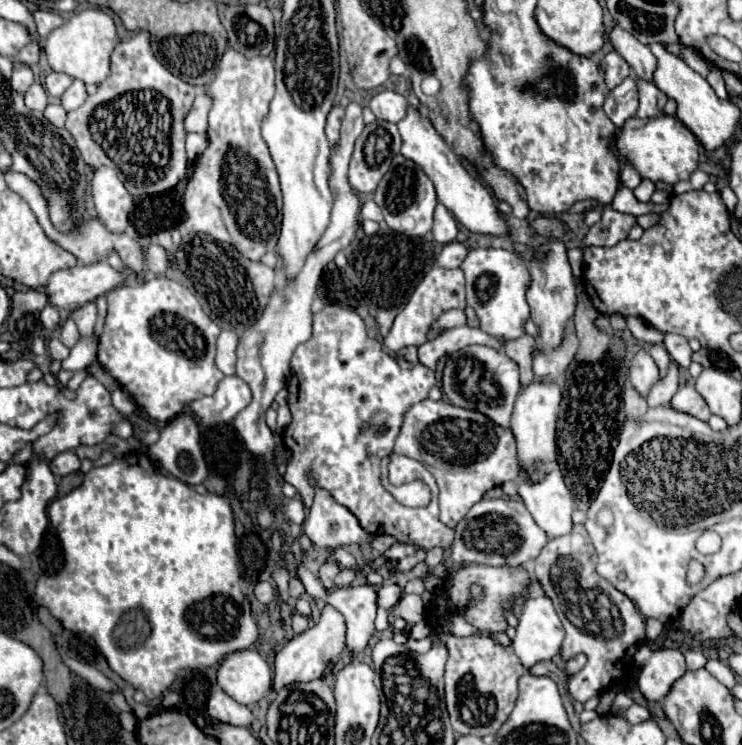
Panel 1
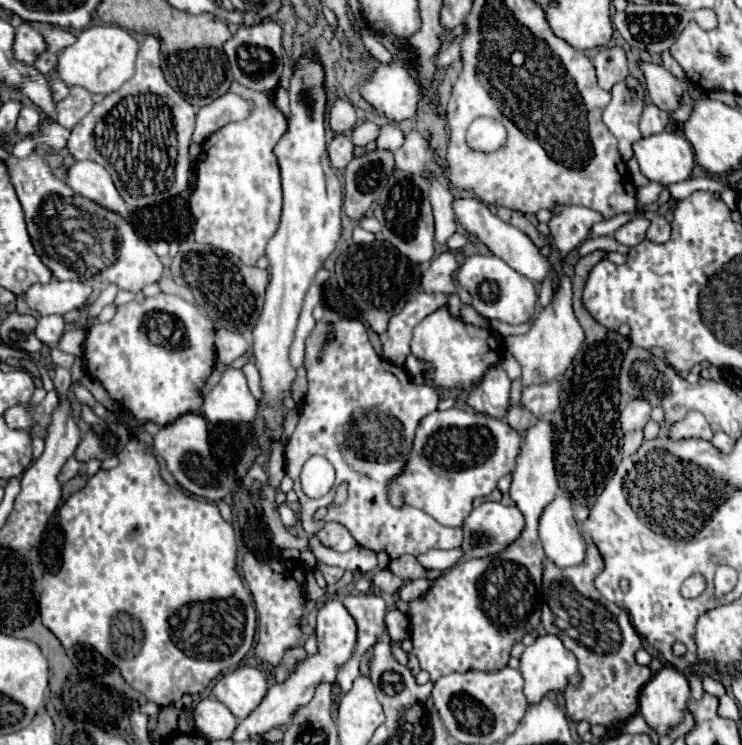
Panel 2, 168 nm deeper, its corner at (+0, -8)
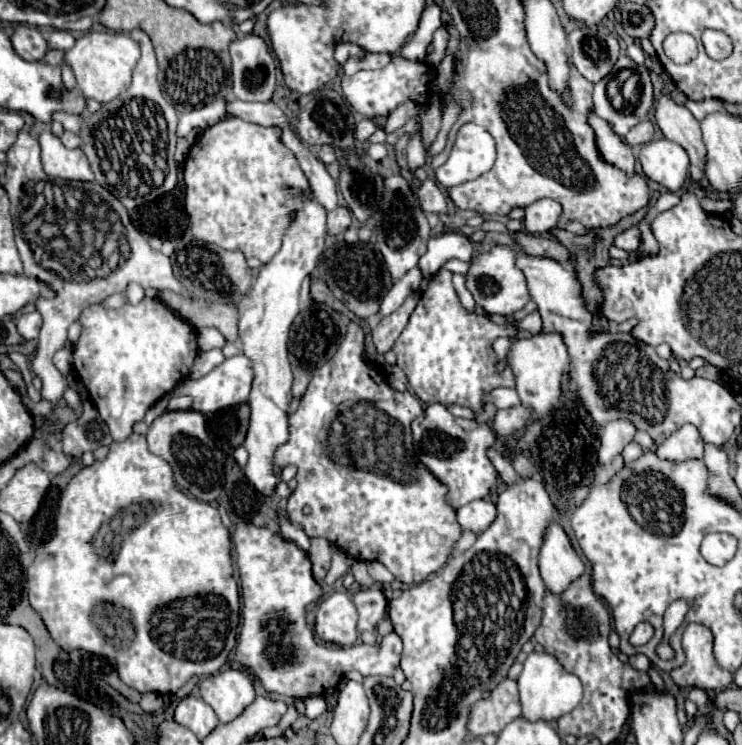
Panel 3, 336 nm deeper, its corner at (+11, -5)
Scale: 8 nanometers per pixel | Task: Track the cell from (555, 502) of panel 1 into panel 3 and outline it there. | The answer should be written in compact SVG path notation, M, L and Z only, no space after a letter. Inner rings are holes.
M558 523L546 531L540 551L540 575L550 593L564 593L576 577L584 575L584 563L572 549L572 543Z

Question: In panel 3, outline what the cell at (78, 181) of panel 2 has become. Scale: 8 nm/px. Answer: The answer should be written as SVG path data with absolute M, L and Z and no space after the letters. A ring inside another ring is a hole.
M42 131L38 135L40 143L40 159L42 167L50 177L70 179L70 181L92 181L94 175L90 171L90 163L84 157L82 149L66 149L50 131Z

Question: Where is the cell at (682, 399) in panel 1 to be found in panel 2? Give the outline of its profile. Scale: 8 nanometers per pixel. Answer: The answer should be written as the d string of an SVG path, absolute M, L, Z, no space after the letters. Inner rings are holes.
M689 412L683 420L677 420L671 430L669 436L679 440L679 438L703 438L703 440L711 440L713 438L713 430L707 424L705 416L701 412Z

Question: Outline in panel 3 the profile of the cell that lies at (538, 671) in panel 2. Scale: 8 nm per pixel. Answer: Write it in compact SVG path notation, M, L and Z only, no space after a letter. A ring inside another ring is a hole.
M534 651L524 661L522 675L518 679L518 691L522 701L522 717L528 721L558 721L564 713L576 709L582 699L582 683L576 675L564 671L564 667L546 651Z

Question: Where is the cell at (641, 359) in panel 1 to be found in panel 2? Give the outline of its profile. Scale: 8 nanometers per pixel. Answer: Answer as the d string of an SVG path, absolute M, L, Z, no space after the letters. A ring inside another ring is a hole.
M627 400L627 404L623 404L621 410L623 432L643 428L649 418L651 418L651 404L647 404L647 400Z

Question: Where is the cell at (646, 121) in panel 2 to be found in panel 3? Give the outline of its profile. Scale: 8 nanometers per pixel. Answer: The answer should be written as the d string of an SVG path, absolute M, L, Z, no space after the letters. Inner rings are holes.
M642 121L642 123L638 123L636 127L632 127L632 131L624 137L624 141L626 141L630 147L636 147L636 145L648 143L652 137L654 137L654 125L652 125L650 121Z

